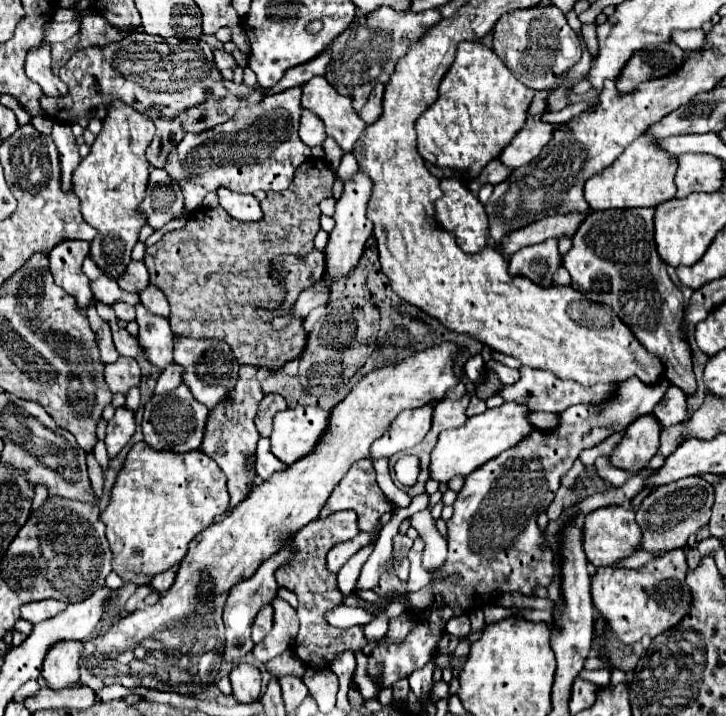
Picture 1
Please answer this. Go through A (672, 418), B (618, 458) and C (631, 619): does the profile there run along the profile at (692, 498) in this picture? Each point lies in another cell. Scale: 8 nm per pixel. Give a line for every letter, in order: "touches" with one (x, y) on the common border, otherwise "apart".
A: apart
B: apart
C: touches (669, 551)

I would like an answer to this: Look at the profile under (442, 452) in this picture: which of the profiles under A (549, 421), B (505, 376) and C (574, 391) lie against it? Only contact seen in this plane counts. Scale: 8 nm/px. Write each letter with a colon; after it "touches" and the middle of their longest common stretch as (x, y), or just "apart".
A: touches (528, 420)
B: apart
C: touches (518, 404)

